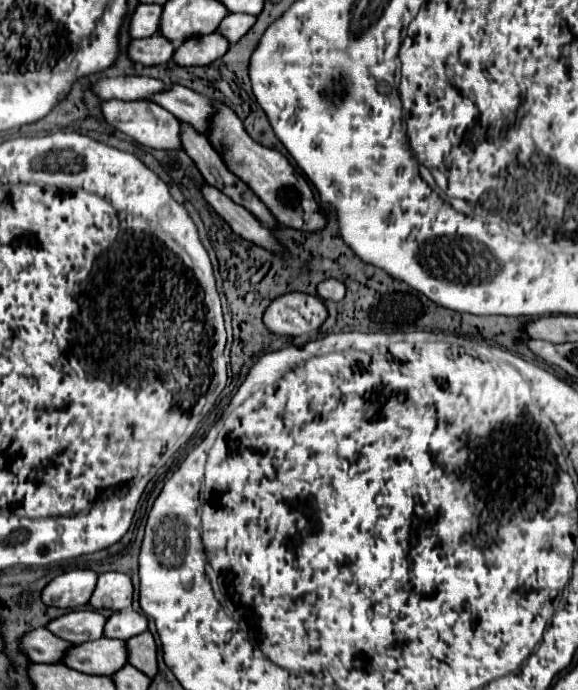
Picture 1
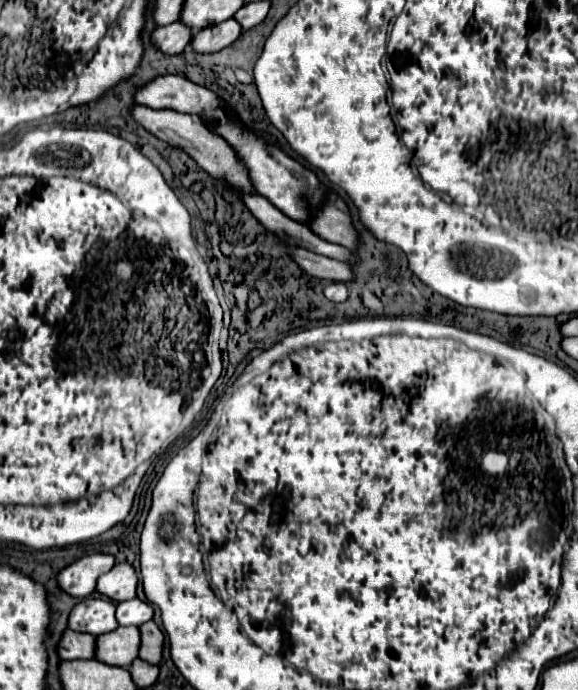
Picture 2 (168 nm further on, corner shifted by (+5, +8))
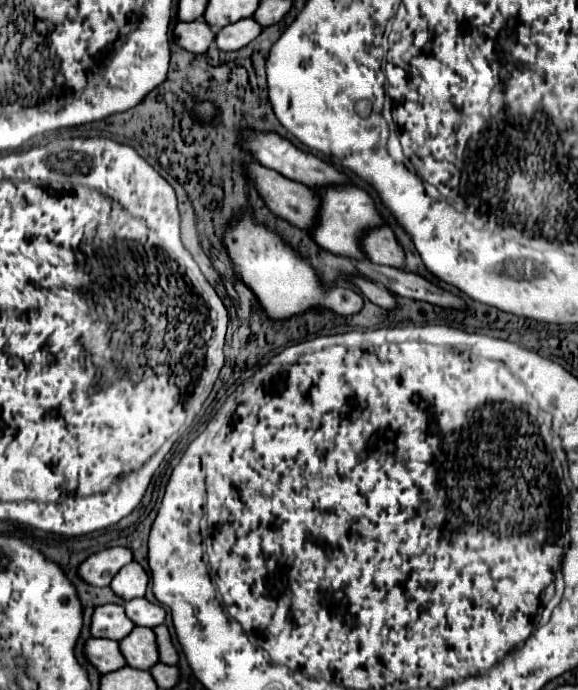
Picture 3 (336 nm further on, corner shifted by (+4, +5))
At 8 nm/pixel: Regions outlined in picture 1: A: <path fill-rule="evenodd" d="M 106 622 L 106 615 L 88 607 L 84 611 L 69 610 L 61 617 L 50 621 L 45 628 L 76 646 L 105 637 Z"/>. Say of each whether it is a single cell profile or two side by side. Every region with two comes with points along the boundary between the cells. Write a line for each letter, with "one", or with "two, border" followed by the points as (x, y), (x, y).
A: one

